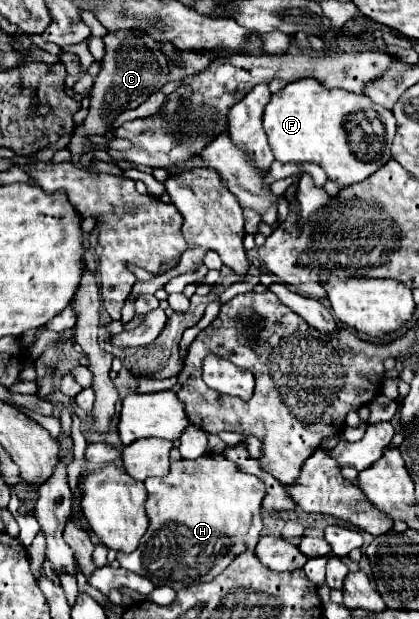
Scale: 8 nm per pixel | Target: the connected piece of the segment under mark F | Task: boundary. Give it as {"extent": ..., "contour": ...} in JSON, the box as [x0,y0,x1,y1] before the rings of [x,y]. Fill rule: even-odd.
{"extent":[264,79,396,185],"contour":[[[300,79],[300,81],[288,83],[282,91],[278,91],[278,93],[272,95],[272,101],[268,103],[268,107],[266,107],[266,111],[264,111],[264,129],[266,129],[266,135],[268,135],[272,153],[274,153],[274,157],[276,157],[280,163],[316,163],[316,165],[320,165],[320,167],[326,171],[326,175],[328,175],[330,181],[334,181],[334,183],[338,183],[338,185],[354,185],[354,183],[364,181],[366,177],[370,177],[374,171],[378,171],[382,165],[388,163],[392,139],[394,139],[394,133],[396,133],[396,119],[394,119],[392,111],[388,111],[388,109],[384,109],[384,107],[372,103],[372,99],[368,99],[364,93],[352,95],[352,93],[348,93],[348,91],[344,91],[344,89],[332,89],[332,91],[328,91],[328,89],[324,89],[316,79]]]}

